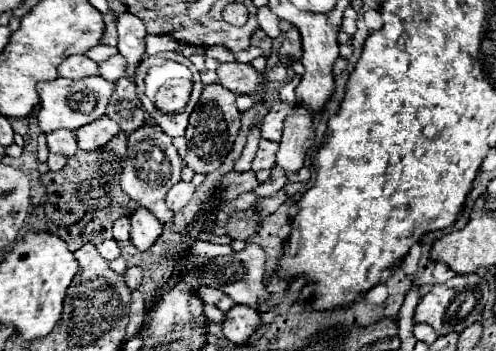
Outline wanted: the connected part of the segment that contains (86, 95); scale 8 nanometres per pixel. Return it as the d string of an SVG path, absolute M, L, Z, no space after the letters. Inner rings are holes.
M85 76L79 80L55 78L51 82L39 82L39 86L35 86L35 90L41 98L41 108L37 112L37 118L39 118L39 126L43 132L57 130L57 128L79 130L81 126L85 126L105 114L105 108L115 90L115 84L103 80L101 76Z

